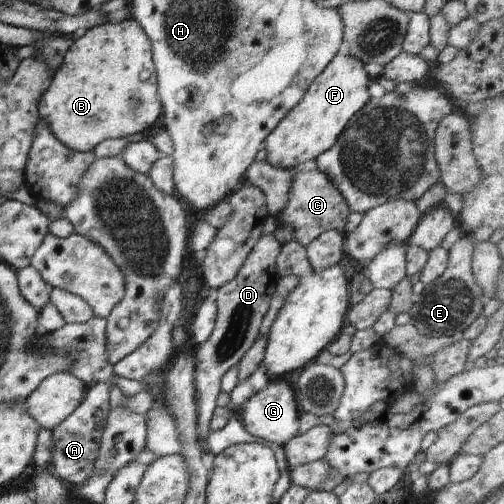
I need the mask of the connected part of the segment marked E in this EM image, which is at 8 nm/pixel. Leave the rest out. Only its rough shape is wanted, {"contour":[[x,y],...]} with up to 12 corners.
{"contour":[[465,234],[409,314],[420,334],[459,336],[492,308]]}

